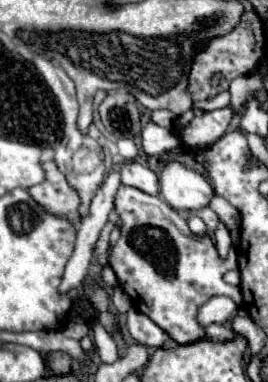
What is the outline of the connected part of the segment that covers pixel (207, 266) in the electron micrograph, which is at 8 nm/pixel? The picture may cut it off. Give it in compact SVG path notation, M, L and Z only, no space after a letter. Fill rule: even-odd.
M120 186L116 192L116 212L122 218L122 236L110 250L110 266L118 276L122 290L132 298L132 306L156 322L178 344L188 344L204 336L196 322L198 308L212 296L224 294L242 298L240 288L228 286L222 276L238 268L236 252L226 260L218 256L210 236L194 236L186 218L160 196L150 196L132 186Z

